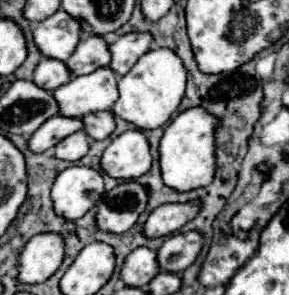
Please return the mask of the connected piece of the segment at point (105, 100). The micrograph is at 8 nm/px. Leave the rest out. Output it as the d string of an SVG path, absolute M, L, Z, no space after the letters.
M100 67L88 75L74 77L54 91L60 115L84 117L94 111L112 109L118 99L118 79L120 75L110 67Z

